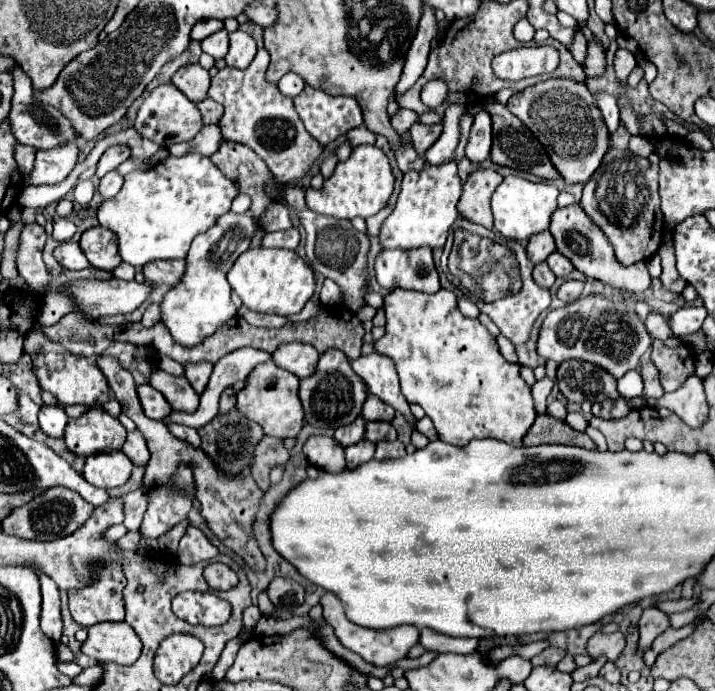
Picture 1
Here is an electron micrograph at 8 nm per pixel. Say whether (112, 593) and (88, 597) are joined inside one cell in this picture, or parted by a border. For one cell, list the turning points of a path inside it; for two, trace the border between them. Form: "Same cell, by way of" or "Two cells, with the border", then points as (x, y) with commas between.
Same cell, by way of (100, 593)

